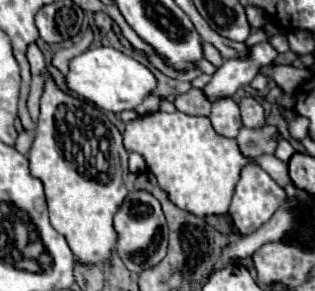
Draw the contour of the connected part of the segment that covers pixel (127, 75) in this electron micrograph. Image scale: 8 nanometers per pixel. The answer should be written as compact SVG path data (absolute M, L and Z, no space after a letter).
M95 47L69 61L65 83L73 93L95 103L97 107L121 113L123 109L135 109L143 101L143 97L155 89L157 81L153 73L133 57L127 57L111 47Z

